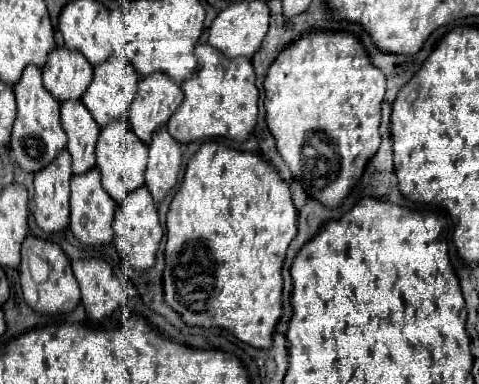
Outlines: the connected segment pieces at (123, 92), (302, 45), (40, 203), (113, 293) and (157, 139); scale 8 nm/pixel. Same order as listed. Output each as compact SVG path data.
M113 54L109 60L105 60L93 68L93 80L87 86L81 102L93 114L95 122L99 126L105 126L113 118L125 116L129 112L129 106L131 106L131 102L135 98L135 90L137 90L137 80L139 80L139 74L133 66L129 66L129 60Z
M311 30L311 32L307 32L307 34L303 34L299 40L293 40L293 42L289 42L281 52L279 52L279 56L275 58L275 62L271 62L271 66L269 66L269 70L267 70L267 76L265 76L265 110L267 110L267 126L269 126L269 130L271 130L271 134L275 136L275 140L277 140L277 150L279 150L279 154L281 154L281 158L285 160L285 164L289 166L289 170L293 172L293 178L295 180L299 180L301 182L301 186L303 186L303 190L307 192L307 196L311 196L311 198L315 198L315 200L319 200L323 206L329 206L329 208L333 208L333 206L339 206L341 202L343 202L343 198L349 194L349 190L355 186L355 182L361 178L361 174L363 174L363 168L365 168L365 164L369 162L369 158L379 150L379 144L381 144L381 134L379 134L379 124L381 124L381 100L383 100L383 96L385 96L385 76L381 74L381 70L377 70L371 62L369 62L369 58L367 58L367 54L365 54L365 50L363 50L363 46L361 46L361 42L353 36L353 34L347 34L347 32L331 32L331 30Z
M61 150L57 158L35 174L35 222L45 232L63 230L69 224L69 180L71 154Z
M101 258L73 260L73 274L81 288L81 302L91 320L99 322L128 299L121 280L113 276L111 266Z
M161 126L149 146L149 162L145 170L145 184L153 194L155 204L177 184L179 166L181 166L181 144L169 134L167 126Z

